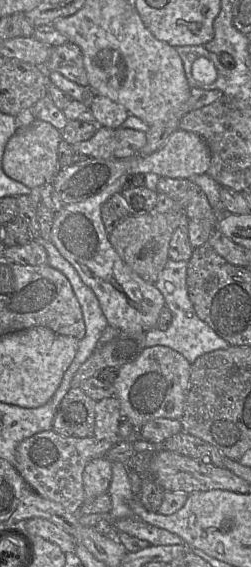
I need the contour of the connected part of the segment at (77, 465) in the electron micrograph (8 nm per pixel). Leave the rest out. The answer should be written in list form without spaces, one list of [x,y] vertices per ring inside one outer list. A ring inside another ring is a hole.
[[[137,428],[129,436],[115,435],[107,439],[94,436],[77,438],[62,436],[52,429],[39,432],[21,441],[16,448],[16,470],[23,479],[42,497],[61,504],[68,512],[79,514],[85,502],[83,472],[92,460],[105,457],[114,445],[127,441],[145,440]]]

